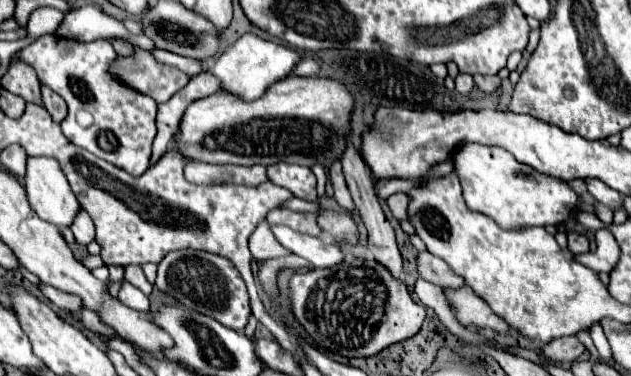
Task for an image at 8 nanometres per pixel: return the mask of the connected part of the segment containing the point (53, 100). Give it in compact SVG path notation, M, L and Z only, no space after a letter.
M41 86L41 94L43 94L43 102L45 102L45 108L51 114L51 118L55 122L61 122L67 116L65 100L59 94L55 94L51 88L47 88L47 86Z

